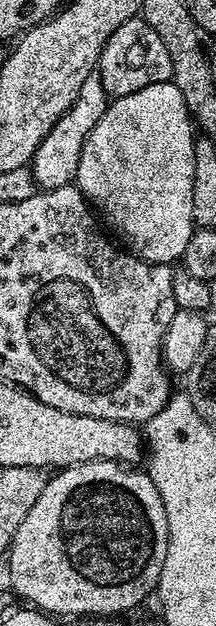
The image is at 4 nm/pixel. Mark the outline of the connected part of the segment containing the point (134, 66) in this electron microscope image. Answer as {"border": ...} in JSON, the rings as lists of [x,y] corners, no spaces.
{"border":[[[135,18],[124,22],[104,46],[101,58],[98,59],[97,75],[102,77],[102,85],[107,95],[112,98],[127,96],[144,86],[168,84],[174,79],[172,58],[168,58],[168,46],[160,39],[160,34],[148,22]]]}

